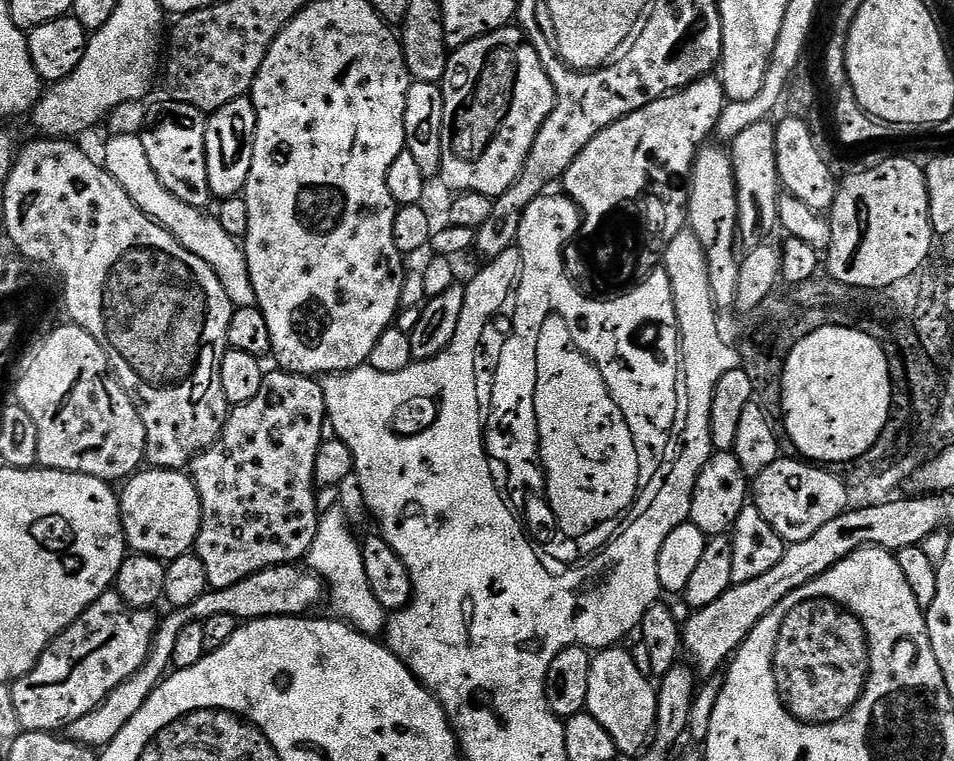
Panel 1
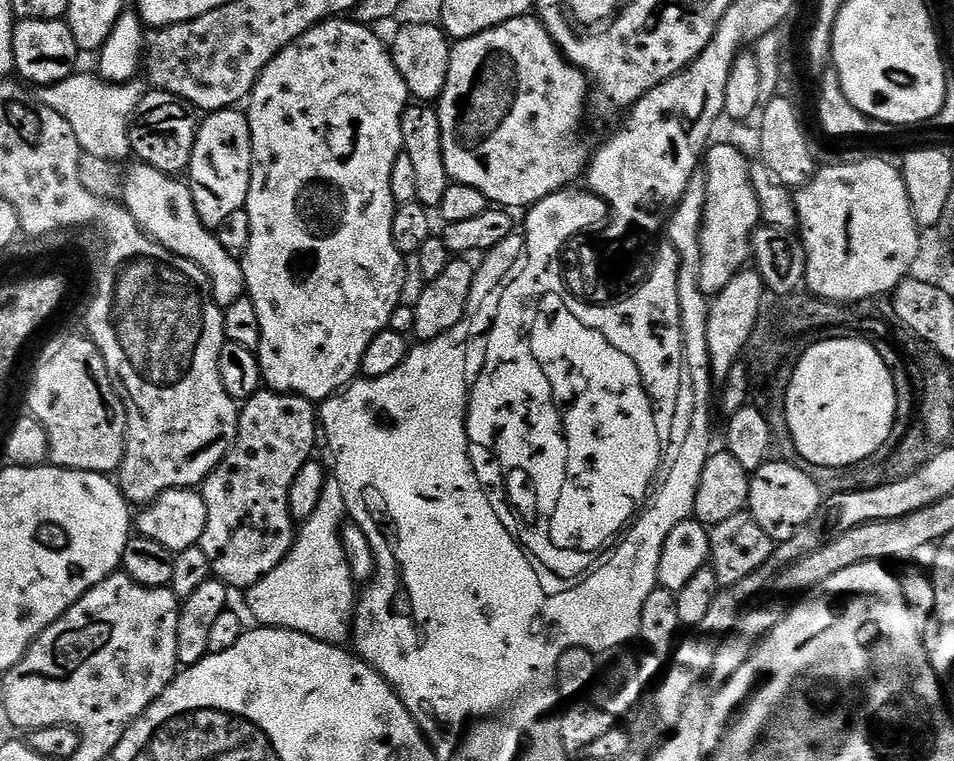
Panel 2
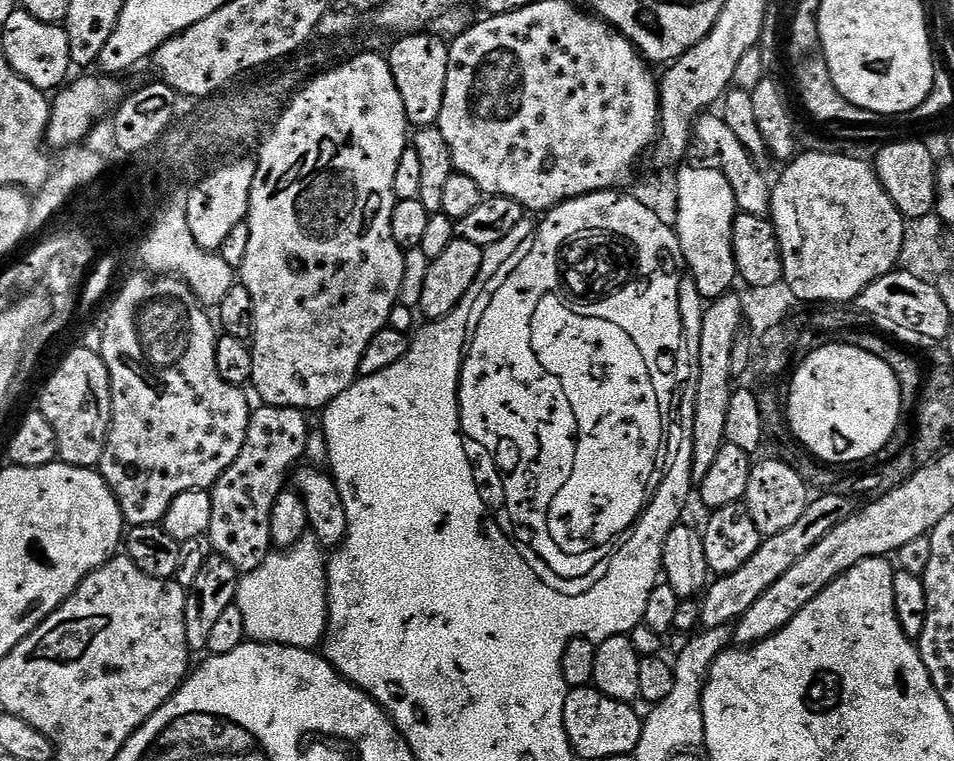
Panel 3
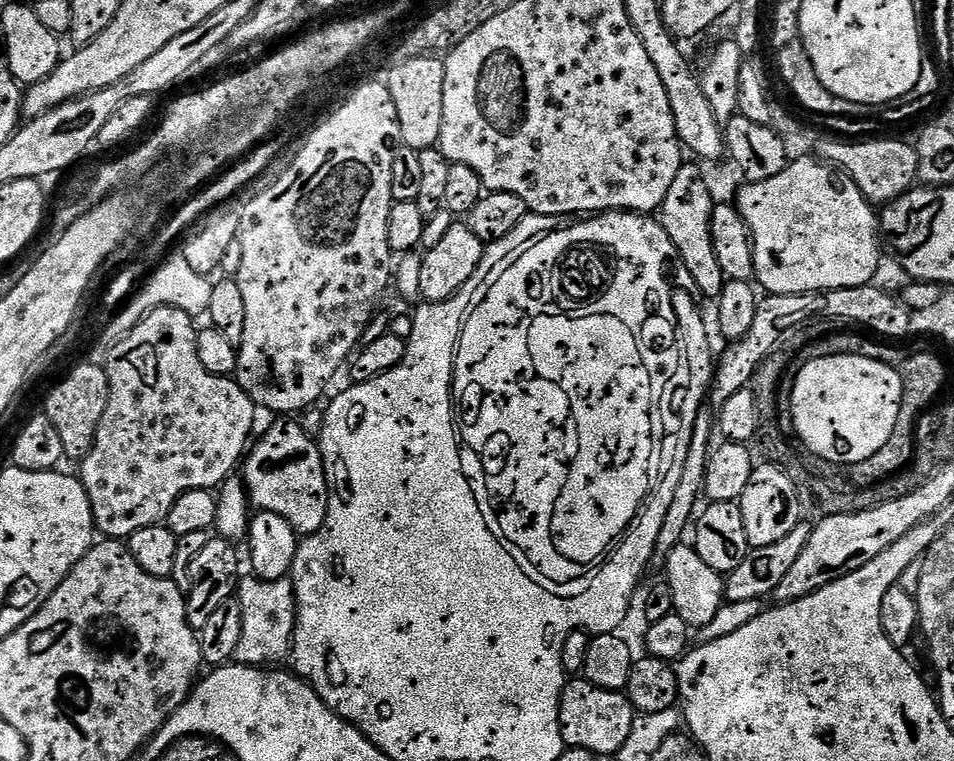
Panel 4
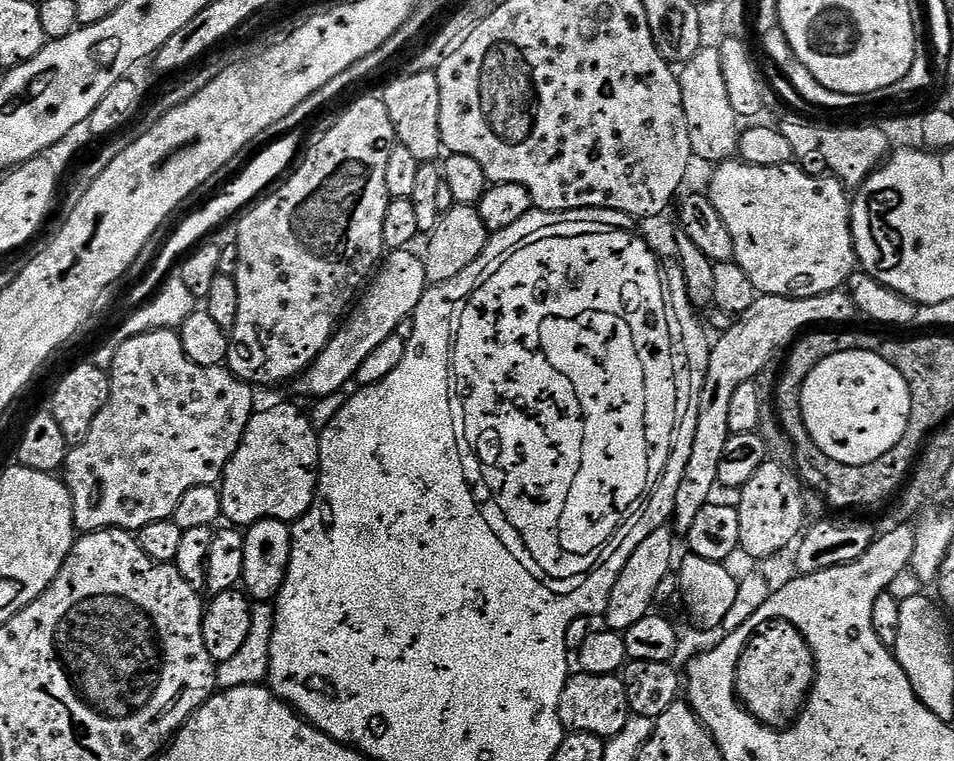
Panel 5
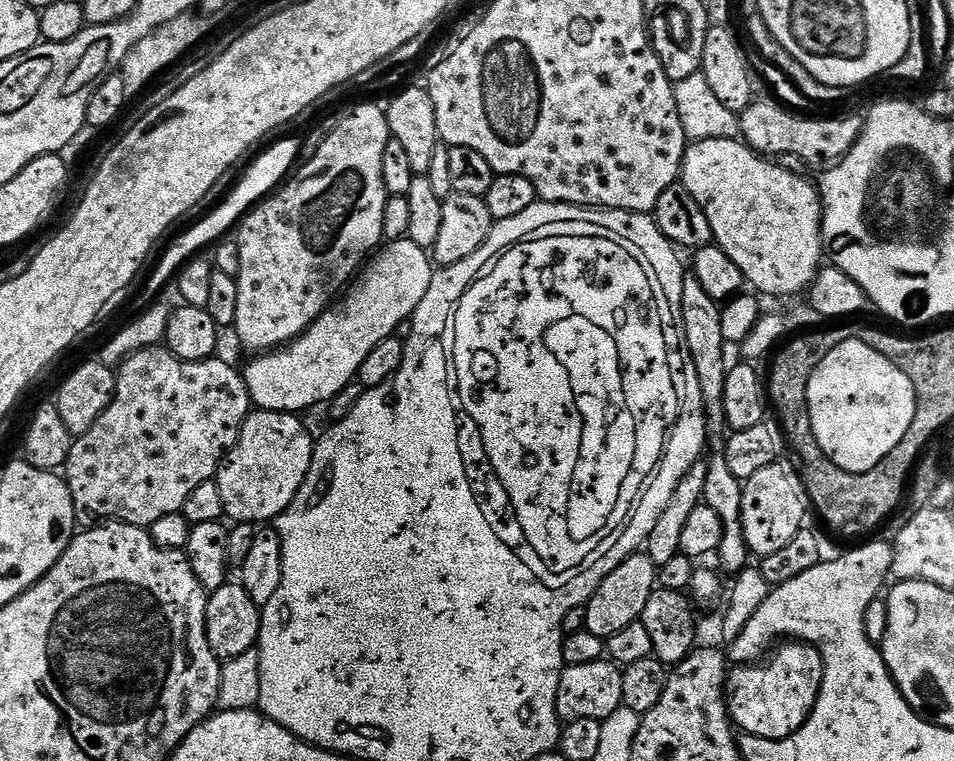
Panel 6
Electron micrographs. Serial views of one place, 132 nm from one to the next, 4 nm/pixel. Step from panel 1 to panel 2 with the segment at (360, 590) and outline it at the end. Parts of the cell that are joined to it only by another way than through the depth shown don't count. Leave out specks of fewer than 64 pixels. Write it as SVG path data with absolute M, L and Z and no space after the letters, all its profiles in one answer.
M330 478L322 486L322 498L314 506L314 514L299 525L292 549L258 581L247 589L248 608L257 625L266 628L285 628L318 638L318 642L349 643L352 635L352 618L356 614L358 585L352 567L342 546L340 531L344 528L348 507L342 498L342 486Z

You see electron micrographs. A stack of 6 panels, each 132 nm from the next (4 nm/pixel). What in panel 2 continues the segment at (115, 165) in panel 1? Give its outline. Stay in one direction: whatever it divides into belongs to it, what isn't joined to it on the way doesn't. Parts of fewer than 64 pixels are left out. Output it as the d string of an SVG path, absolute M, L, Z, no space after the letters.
M134 164L132 169L127 169L124 178L122 203L136 219L136 226L166 250L197 264L208 275L208 280L212 283L212 296L221 309L228 308L230 302L236 302L238 298L245 296L243 263L231 256L222 247L219 235L206 227L202 218L198 218L191 187L183 179L155 169L150 164Z

